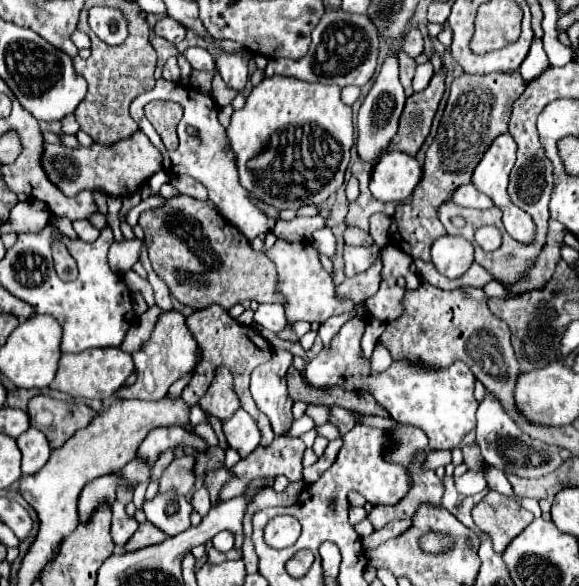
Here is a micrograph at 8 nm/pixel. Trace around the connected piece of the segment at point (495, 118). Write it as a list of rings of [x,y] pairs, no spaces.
[[[520,72],[514,74],[462,74],[452,82],[444,116],[430,148],[426,150],[424,178],[416,186],[412,200],[396,206],[390,216],[390,242],[404,250],[414,260],[430,262],[430,246],[436,238],[446,234],[444,224],[438,218],[438,206],[450,200],[450,194],[462,184],[468,184],[474,166],[482,160],[482,154],[490,148],[490,142],[508,132],[512,106],[524,92],[526,84]]]

